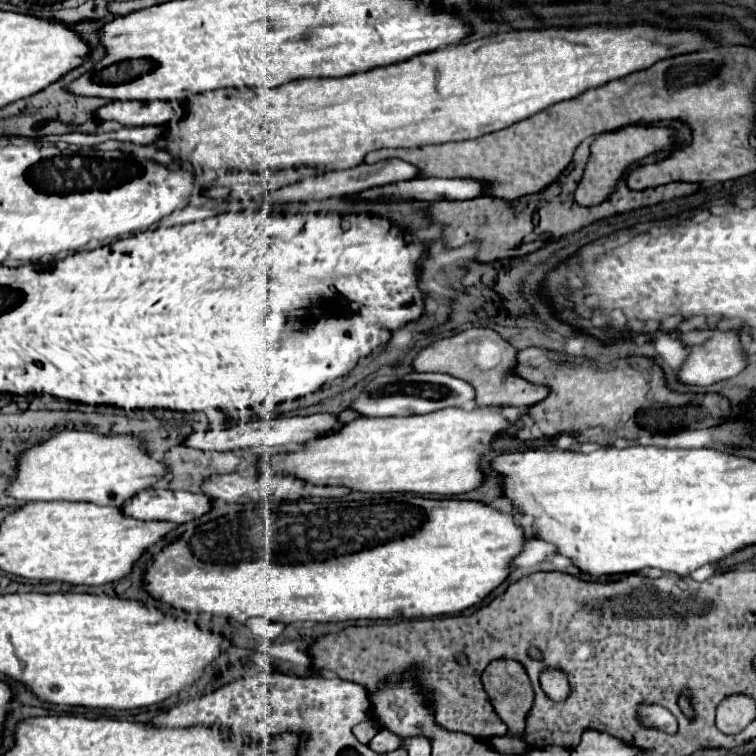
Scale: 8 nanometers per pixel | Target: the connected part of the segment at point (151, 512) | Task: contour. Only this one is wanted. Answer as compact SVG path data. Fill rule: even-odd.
M145 490L137 494L129 506L123 506L123 512L139 520L169 520L185 524L201 518L211 508L211 500L201 492Z

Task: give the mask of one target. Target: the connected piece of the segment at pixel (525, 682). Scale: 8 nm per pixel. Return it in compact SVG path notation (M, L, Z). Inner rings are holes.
M495 660L483 672L483 686L485 686L497 714L501 714L501 718L508 726L508 733L505 736L493 738L491 748L495 748L501 754L527 754L531 748L521 737L525 734L525 714L531 708L533 690L531 690L531 684L529 684L529 678L527 678L523 666L513 660Z

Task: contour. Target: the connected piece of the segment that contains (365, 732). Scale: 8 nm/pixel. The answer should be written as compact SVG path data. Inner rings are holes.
M371 718L365 720L365 722L361 722L361 724L357 724L357 726L353 728L353 734L355 734L355 738L357 738L361 744L369 744L371 738L373 738L377 732L379 732L379 726L377 726Z

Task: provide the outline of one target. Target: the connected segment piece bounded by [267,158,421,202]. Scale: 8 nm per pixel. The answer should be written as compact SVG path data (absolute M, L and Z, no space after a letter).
M399 158L381 160L377 164L365 164L363 162L361 166L355 166L355 168L349 168L349 170L333 170L333 172L319 174L319 176L309 176L309 178L297 182L297 184L269 192L267 200L269 202L295 202L295 200L307 202L307 200L319 200L319 198L329 198L329 196L347 196L347 194L357 194L357 192L369 190L373 186L385 186L385 184L401 182L401 180L413 180L413 178L419 178L419 176L421 176L421 170L417 170L413 164L399 160Z

